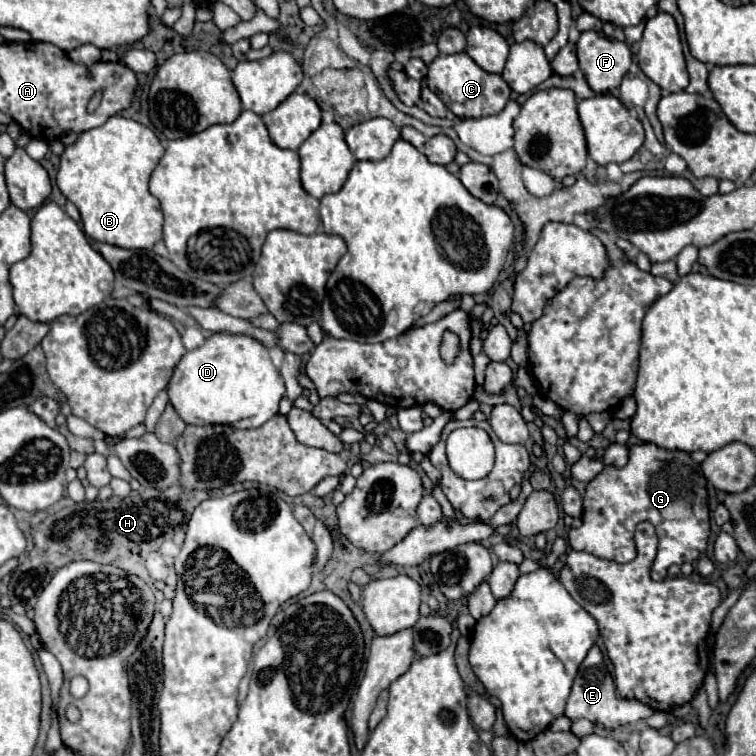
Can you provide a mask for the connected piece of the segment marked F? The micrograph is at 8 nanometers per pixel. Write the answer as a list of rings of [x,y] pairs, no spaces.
[[[594,30],[580,34],[576,56],[586,82],[596,94],[618,88],[632,64],[632,52],[626,42],[612,40]]]

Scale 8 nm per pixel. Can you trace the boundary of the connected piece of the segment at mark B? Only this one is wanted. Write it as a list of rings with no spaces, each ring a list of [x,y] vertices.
[[[124,116],[108,118],[106,124],[86,130],[84,134],[78,136],[78,140],[72,146],[66,146],[64,154],[60,156],[56,182],[62,194],[76,204],[88,238],[130,250],[150,250],[156,242],[162,240],[164,218],[160,212],[160,202],[148,190],[150,174],[154,172],[162,156],[164,156],[164,146],[160,144],[158,136],[148,126]]]

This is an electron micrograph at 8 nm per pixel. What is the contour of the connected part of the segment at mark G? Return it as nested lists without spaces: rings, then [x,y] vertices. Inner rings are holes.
[[[636,444],[630,446],[628,464],[624,468],[606,466],[590,484],[584,494],[584,516],[582,526],[570,530],[570,548],[576,552],[588,552],[604,560],[612,560],[618,564],[630,562],[636,558],[634,546],[634,528],[638,522],[650,522],[658,534],[658,554],[652,564],[652,578],[664,580],[668,566],[696,562],[700,554],[706,550],[710,536],[710,510],[708,510],[708,494],[706,494],[706,478],[700,474],[700,466],[692,464],[686,452],[670,452],[658,448],[656,444]]]

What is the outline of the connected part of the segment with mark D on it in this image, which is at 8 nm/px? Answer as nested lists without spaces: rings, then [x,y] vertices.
[[[226,332],[212,334],[200,348],[186,352],[176,364],[168,384],[170,404],[186,424],[194,426],[200,426],[202,420],[204,424],[258,428],[268,418],[276,416],[282,396],[284,384],[268,350],[252,336]]]

